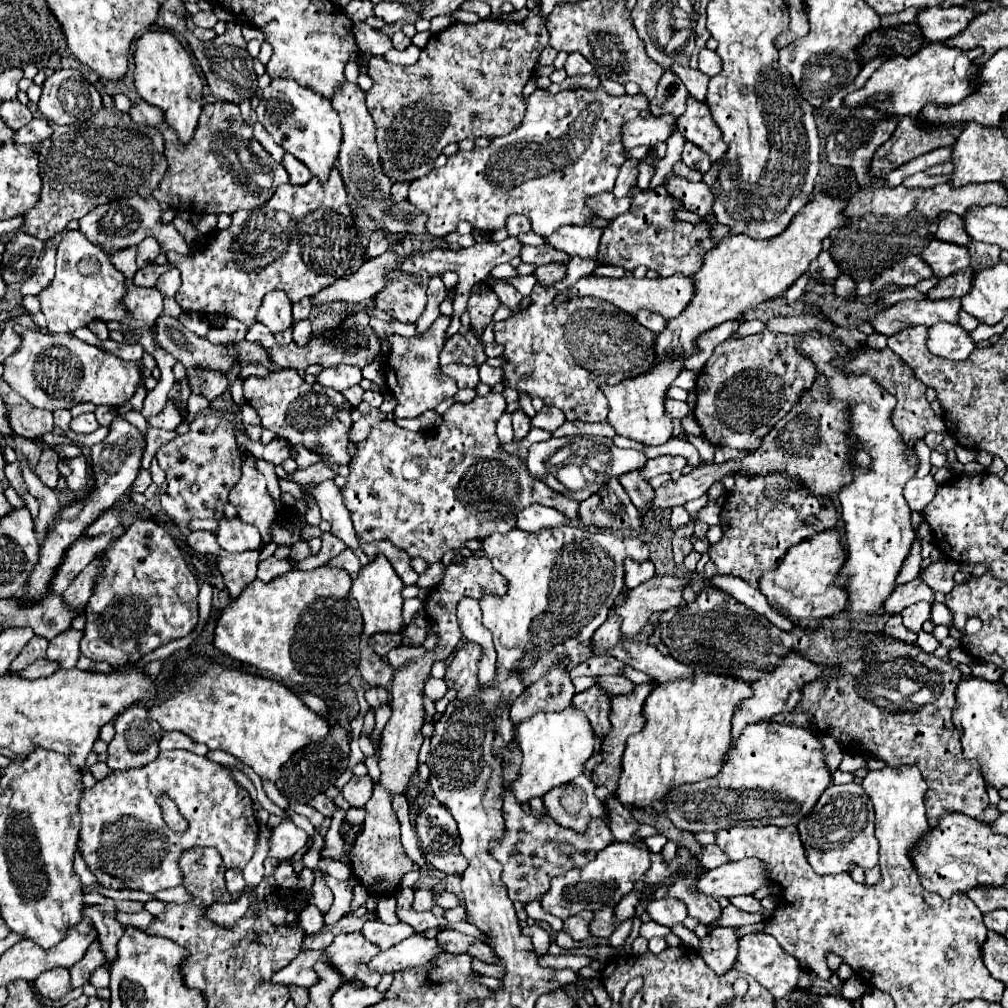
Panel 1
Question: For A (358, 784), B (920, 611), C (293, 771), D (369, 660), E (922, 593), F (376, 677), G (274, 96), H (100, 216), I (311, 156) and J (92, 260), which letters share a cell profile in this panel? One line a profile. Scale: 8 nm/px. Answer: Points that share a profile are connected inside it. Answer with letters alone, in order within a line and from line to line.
A
B
C
D F
E
G I
H
J

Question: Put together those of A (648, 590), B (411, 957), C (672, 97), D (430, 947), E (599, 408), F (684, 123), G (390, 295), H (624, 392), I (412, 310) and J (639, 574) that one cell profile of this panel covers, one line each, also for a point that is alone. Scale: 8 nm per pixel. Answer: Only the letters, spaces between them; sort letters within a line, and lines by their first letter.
A
B D
C
E
F
G I
H
J

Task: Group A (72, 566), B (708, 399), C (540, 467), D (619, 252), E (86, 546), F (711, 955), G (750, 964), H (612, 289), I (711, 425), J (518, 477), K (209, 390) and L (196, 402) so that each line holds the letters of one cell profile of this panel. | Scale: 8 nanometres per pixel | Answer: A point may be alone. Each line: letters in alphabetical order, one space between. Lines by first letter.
A E
B I
C
D
F
G
H
J
K
L

